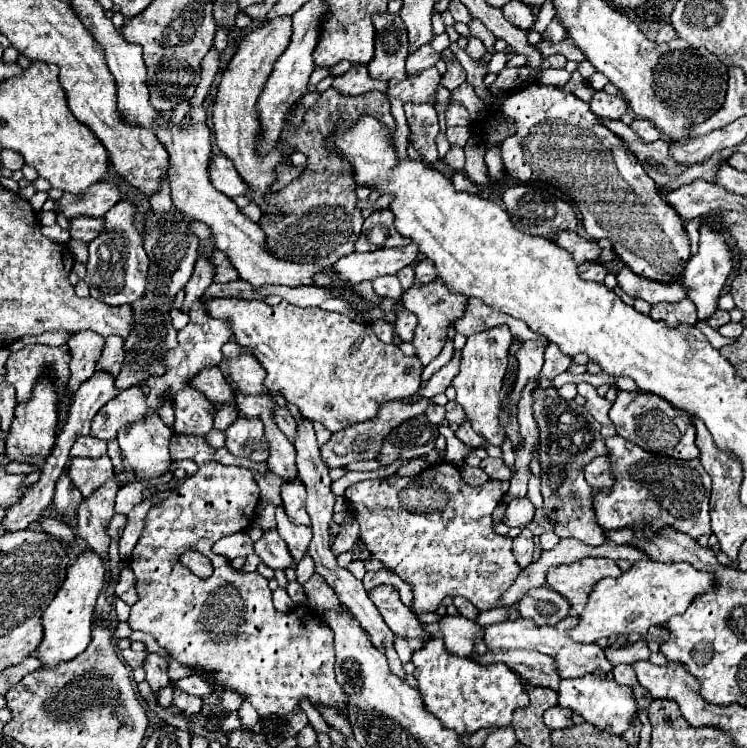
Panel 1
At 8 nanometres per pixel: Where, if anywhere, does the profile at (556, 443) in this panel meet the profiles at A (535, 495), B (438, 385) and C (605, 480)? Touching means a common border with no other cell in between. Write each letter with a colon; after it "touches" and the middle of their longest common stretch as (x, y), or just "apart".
A: touches (541, 492)
B: apart
C: touches (584, 469)

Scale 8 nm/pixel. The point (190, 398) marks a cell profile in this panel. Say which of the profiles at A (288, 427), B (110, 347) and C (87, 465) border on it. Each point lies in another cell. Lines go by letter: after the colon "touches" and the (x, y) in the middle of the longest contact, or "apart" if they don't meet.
A: apart
B: apart
C: apart

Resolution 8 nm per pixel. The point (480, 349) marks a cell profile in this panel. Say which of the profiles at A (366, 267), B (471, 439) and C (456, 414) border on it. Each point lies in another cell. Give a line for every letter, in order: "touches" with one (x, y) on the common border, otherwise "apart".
A: apart
B: touches (476, 431)
C: touches (462, 409)

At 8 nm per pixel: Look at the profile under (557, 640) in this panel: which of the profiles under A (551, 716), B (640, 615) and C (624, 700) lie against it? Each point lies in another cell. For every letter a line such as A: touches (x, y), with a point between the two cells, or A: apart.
A: apart
B: touches (575, 640)
C: touches (577, 677)

